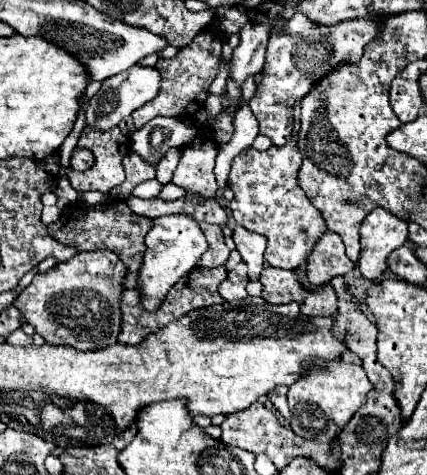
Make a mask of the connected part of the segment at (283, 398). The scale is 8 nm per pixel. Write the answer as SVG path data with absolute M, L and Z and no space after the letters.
M277 386L273 392L269 392L269 400L273 406L285 416L285 420L291 420L289 416L289 406L287 406L287 386Z

